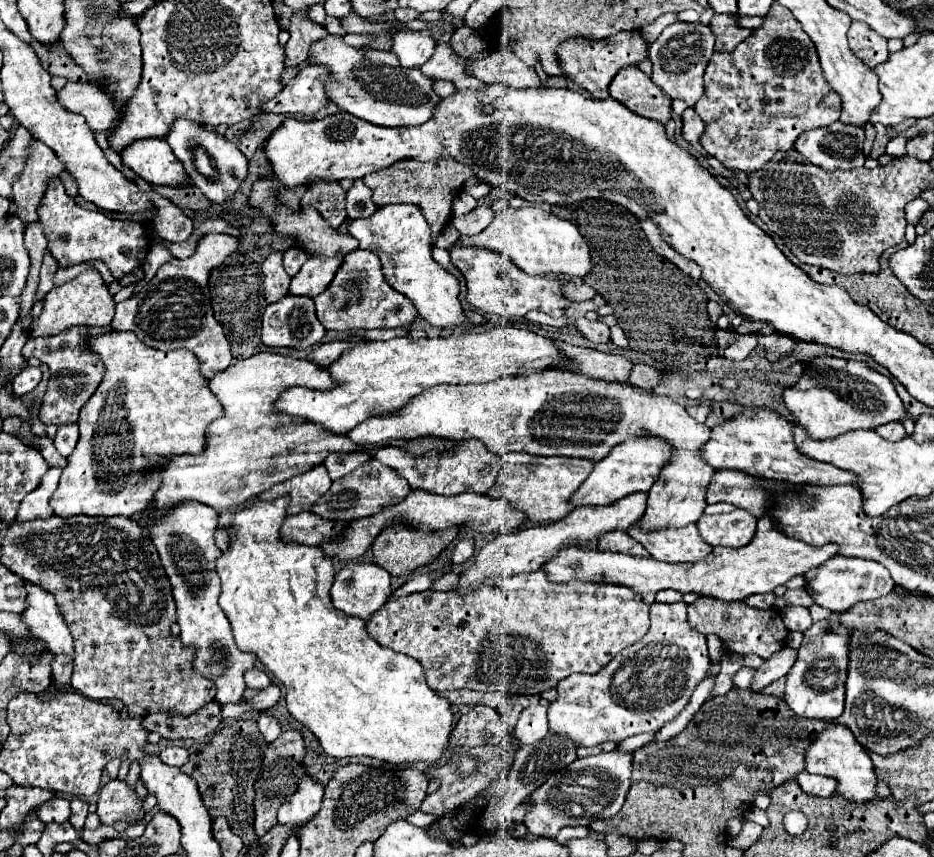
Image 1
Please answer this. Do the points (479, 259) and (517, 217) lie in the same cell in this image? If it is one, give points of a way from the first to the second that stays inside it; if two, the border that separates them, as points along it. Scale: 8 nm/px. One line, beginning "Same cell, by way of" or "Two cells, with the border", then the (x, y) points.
Two cells, with the border (450, 249), (456, 247), (477, 247), (486, 251), (498, 252), (506, 256), (523, 272), (530, 275), (544, 275)

